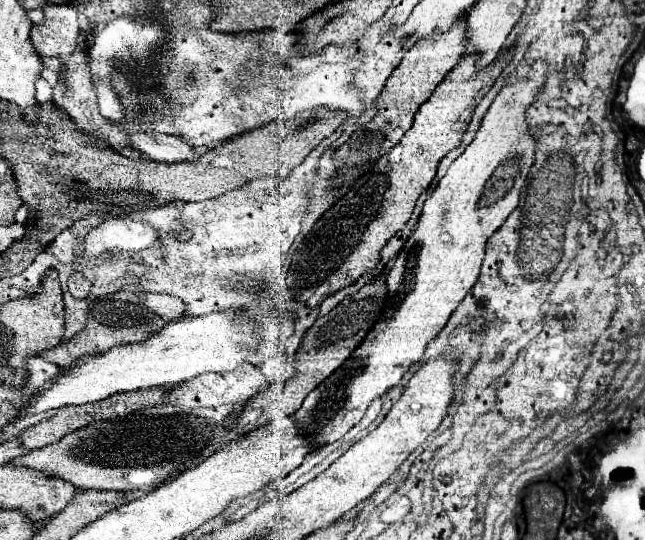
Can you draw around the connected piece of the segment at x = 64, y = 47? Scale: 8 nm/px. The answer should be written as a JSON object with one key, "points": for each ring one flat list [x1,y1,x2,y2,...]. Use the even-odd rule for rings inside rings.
{"points":[[49,4,45,10,45,24,31,30,31,42,37,54,53,54,67,58,79,44,77,10,65,4]]}

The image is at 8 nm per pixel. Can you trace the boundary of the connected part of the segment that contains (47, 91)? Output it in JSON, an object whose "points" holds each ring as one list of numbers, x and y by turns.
{"points":[[39,78,39,80,37,80,37,94,35,94,35,98,37,98,39,104,53,102,53,100,51,100,51,86,47,84,45,78]]}

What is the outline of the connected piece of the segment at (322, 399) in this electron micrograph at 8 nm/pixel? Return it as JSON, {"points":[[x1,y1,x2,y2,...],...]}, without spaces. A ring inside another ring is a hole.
{"points":[[535,64,535,78,525,78,515,84,505,86,493,104,489,106,481,128,475,134,475,140,467,146,467,150,449,166,447,174,439,180,433,194,425,200,417,230,407,240,403,252,399,254,395,266,387,276,387,288,391,300,391,308,385,308,379,322,369,330,367,338,361,346,351,354,351,358,331,374,331,378,323,380,303,402,303,406,295,412,301,428,307,432,307,438,315,440,317,446,339,440,349,428,353,428,365,414,367,406,383,396,391,386,399,384,401,376,409,370,409,366,417,364,423,356,427,344,445,328,449,316,455,312,459,302,469,294,479,278,479,270,485,256,485,244,501,228,507,216,517,208,521,190,525,186,529,168,535,162,535,138,529,132,529,124,525,122,527,108,535,102,537,94,545,86,547,64]]}

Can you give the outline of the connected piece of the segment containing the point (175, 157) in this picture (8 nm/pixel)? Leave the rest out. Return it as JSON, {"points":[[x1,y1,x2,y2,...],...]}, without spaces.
{"points":[[133,134,133,148,151,160,163,160,167,164,179,164,183,160,199,158,199,152,191,148,183,138,169,134]]}

